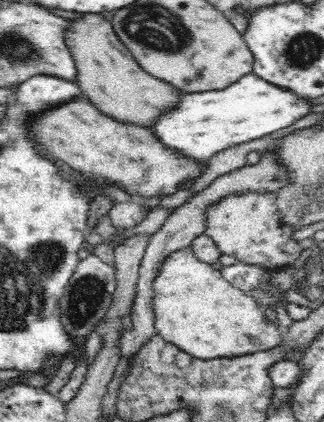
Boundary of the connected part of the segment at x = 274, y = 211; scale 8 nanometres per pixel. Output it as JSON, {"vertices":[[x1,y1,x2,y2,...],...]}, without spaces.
{"vertices":[[248,192,225,197,219,204,211,206,206,216,205,235,213,240,223,255,235,256,243,264,282,268,297,265,306,255,306,251,291,238,294,230,282,224,275,193]]}

